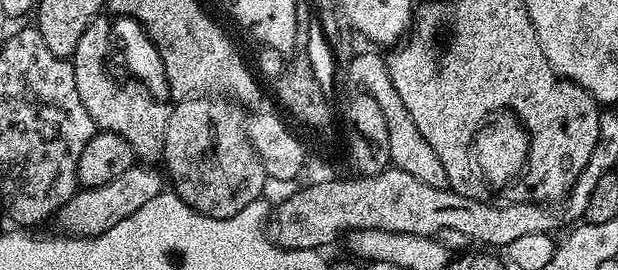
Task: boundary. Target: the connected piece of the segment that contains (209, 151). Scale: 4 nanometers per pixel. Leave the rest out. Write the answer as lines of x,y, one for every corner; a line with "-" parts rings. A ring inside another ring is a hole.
191,98
172,106
162,162
168,165
166,174
175,194
190,209
211,218
229,218
257,201
266,177
260,157
248,143
245,111
222,98

